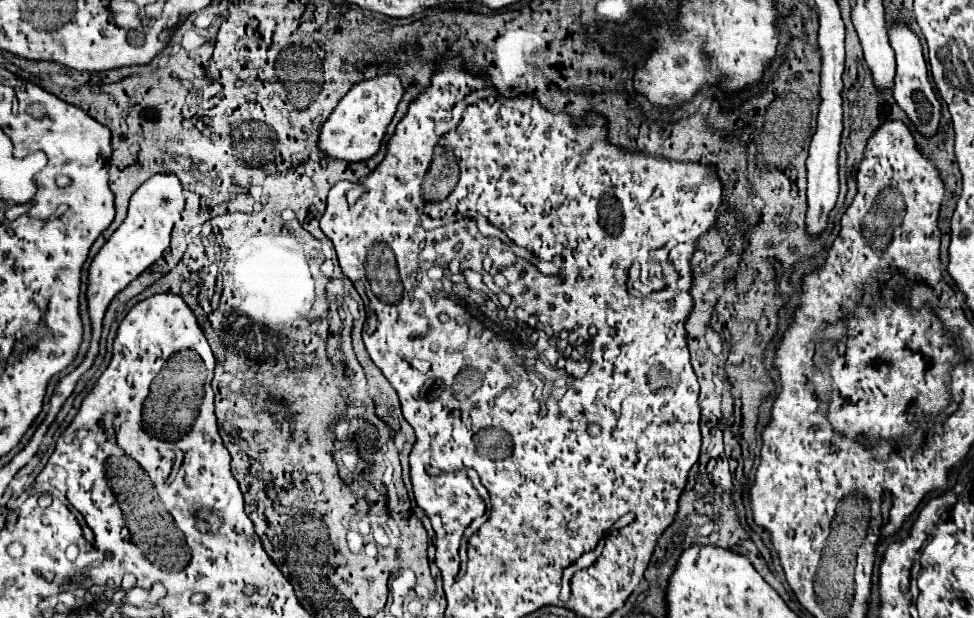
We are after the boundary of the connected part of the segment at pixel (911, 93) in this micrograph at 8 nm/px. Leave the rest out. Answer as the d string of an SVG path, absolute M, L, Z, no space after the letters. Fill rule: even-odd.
M894 21L888 27L888 37L890 37L890 45L896 53L896 77L894 77L894 87L892 87L894 89L894 99L908 113L908 117L914 121L916 129L922 135L930 137L938 131L940 103L938 103L938 99L932 91L932 85L928 81L928 69L926 69L926 61L924 61L924 55L922 55L920 37L904 21Z

